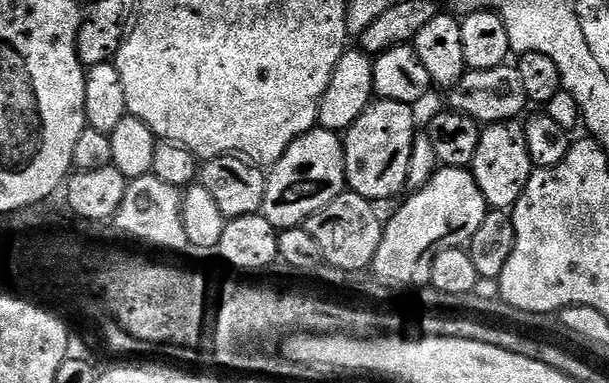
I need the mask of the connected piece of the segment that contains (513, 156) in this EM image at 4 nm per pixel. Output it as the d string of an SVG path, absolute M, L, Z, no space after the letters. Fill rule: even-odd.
M521 121L491 122L482 131L480 148L476 148L472 173L484 192L490 210L513 211L536 167L528 152L526 127Z

